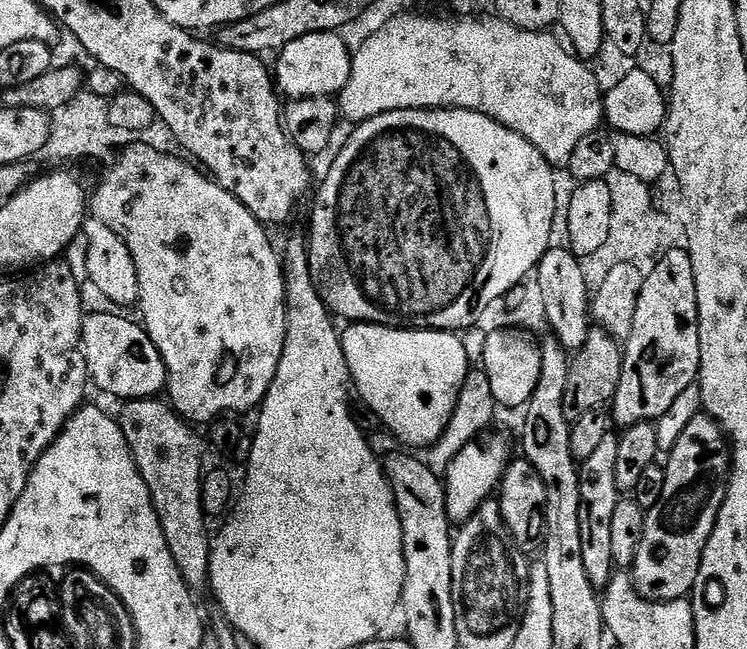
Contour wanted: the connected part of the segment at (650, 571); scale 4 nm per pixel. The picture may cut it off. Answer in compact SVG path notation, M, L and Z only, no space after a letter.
M707 414L699 415L681 430L668 456L664 489L656 505L647 509L635 555L630 560L633 585L647 600L682 600L691 593L706 542L728 493L729 445L720 425Z

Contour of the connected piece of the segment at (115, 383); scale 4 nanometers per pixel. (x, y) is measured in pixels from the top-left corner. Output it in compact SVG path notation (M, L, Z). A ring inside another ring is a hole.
M119 311L92 312L84 317L82 347L91 383L117 396L120 402L147 400L161 395L168 387L168 371L158 346L148 337L143 323L119 316ZM160 392L160 393L159 393Z

